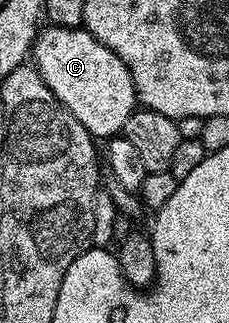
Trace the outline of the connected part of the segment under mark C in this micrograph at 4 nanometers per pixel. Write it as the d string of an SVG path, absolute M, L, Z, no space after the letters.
M47 25L39 29L38 37L34 40L32 62L56 100L67 106L72 116L76 116L76 120L80 120L80 124L84 124L84 128L96 140L109 140L125 131L128 116L132 116L139 105L138 93L134 87L132 72L128 72L124 60L120 60L120 56L116 56L112 48L100 44L100 40L93 38L84 28L73 30Z

